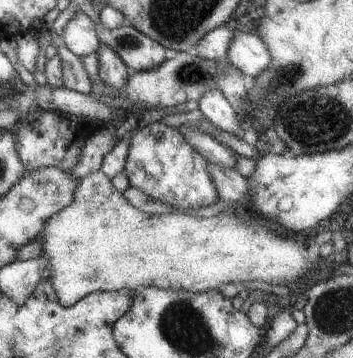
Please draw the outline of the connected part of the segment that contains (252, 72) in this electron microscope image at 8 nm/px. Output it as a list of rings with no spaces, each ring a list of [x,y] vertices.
[[[240,29],[234,33],[227,57],[231,65],[244,74],[248,80],[264,73],[268,65],[272,63],[272,55],[266,43],[262,41],[262,37],[258,37],[253,32],[242,32]]]

